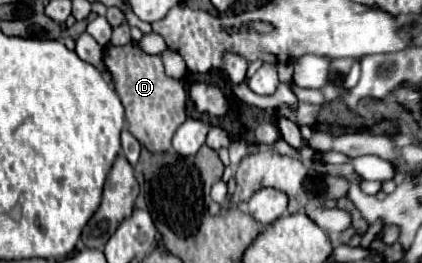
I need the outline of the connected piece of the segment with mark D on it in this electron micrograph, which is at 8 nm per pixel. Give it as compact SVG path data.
M127 42L125 46L107 44L105 48L109 48L109 54L105 52L105 58L103 58L105 72L111 78L111 84L125 106L129 132L141 142L141 146L149 150L155 150L155 152L169 150L173 134L187 118L185 86L179 80L165 74L161 56L143 52L137 42Z

